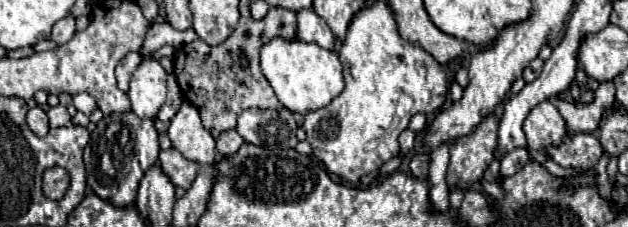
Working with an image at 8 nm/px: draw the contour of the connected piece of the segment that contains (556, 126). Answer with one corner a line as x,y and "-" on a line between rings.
542,102
524,120
528,148
544,152
548,144
560,144
566,136
566,122
552,102

